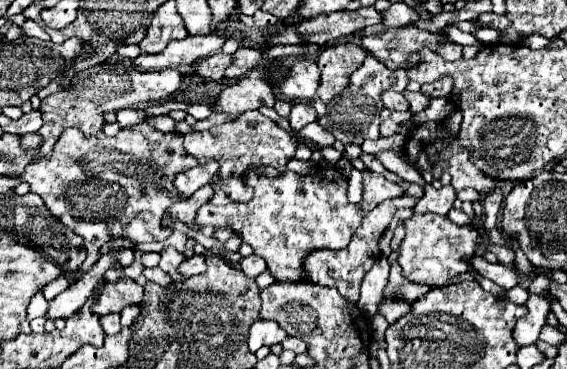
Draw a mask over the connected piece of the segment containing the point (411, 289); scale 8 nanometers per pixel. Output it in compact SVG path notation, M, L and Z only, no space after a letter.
M394 262L390 268L390 280L386 286L386 294L394 294L394 296L402 296L406 300L418 300L425 295L430 288L427 285L414 284L402 275L400 264Z

